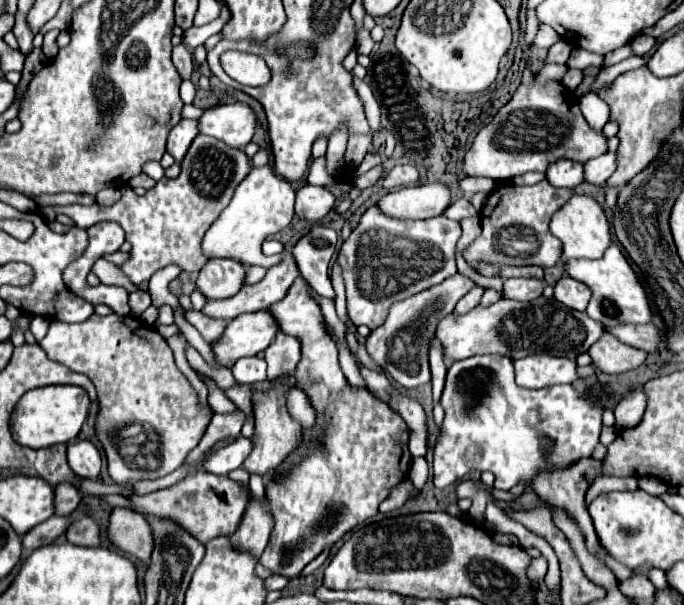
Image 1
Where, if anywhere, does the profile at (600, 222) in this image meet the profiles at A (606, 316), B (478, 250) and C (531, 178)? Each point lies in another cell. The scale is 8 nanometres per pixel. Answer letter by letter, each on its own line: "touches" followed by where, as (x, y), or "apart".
A: touches (589, 258)
B: touches (551, 230)
C: apart

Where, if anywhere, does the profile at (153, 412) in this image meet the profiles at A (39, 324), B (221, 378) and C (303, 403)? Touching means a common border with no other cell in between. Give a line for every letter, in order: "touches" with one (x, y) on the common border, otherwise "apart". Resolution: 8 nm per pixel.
A: touches (46, 333)
B: apart
C: apart

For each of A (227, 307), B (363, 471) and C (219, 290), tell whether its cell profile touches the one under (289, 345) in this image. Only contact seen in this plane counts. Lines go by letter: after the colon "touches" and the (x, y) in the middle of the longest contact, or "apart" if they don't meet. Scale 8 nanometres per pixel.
A: apart
B: touches (300, 347)
C: apart

